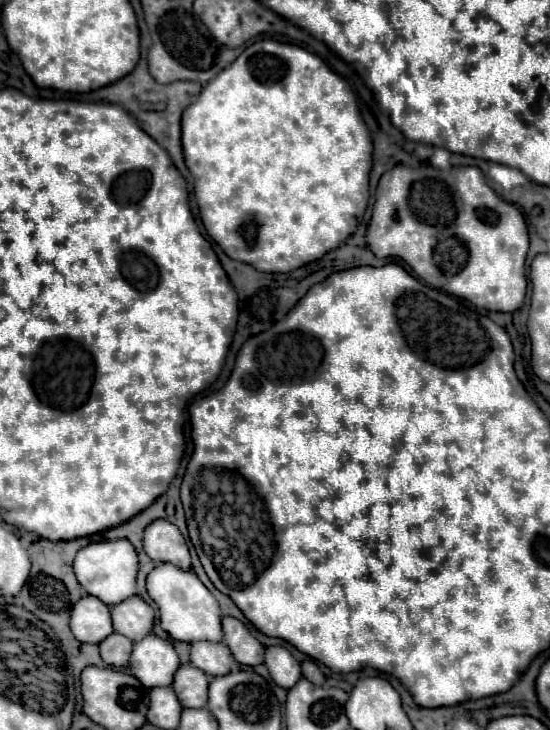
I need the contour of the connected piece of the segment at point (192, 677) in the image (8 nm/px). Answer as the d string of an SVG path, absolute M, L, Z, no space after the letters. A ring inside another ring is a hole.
M181 665L177 669L173 689L183 707L201 709L207 705L207 687L209 677L203 671L197 671L193 665Z

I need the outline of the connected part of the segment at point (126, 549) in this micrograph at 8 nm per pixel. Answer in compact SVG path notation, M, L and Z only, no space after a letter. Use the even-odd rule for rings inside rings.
M127 539L119 541L101 541L101 543L91 543L85 549L81 549L75 557L75 575L81 583L81 587L101 599L107 605L117 605L125 601L127 597L135 595L135 577L137 577L137 553L133 545Z

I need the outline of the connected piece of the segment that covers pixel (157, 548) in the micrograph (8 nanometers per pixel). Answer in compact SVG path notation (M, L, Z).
M157 519L145 529L145 553L153 561L167 561L173 563L179 569L189 571L191 569L191 557L189 557L189 547L177 529L177 525Z

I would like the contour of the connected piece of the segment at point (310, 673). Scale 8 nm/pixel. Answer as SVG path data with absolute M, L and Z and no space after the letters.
M303 661L303 677L309 679L313 685L323 685L325 677L321 669L315 665L315 661Z

